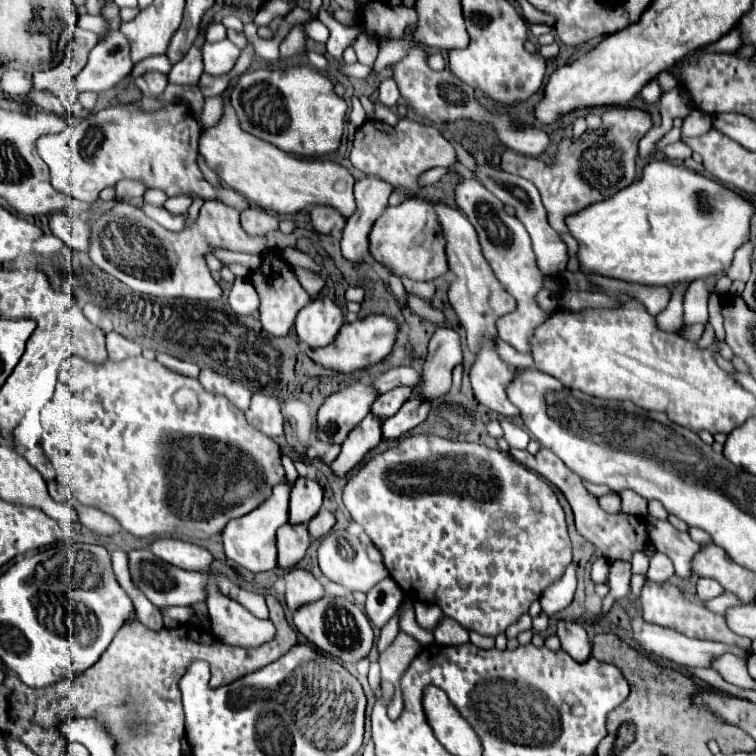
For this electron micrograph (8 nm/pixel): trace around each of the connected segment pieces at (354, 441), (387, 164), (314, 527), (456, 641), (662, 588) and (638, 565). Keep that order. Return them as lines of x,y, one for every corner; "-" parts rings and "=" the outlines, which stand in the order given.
367,415
345,439
341,445
341,453
335,461
329,463
329,469
335,477
347,477
365,457
379,445
381,441
381,425
383,421
=
403,117
395,127
391,127
387,123
369,119
359,127
349,159
365,175
377,175
389,181
393,185
389,205
397,205
403,203
405,199
419,197
421,175
433,167
451,165
455,161
455,151
449,145
449,141
437,131
435,125
=
321,509
311,521
309,521
309,535
311,539
319,539
323,535
327,535
331,531
331,527
335,525
335,517
333,513
329,513
327,509
=
445,617
435,629
435,643
437,645
463,645
469,643
469,631
463,629
457,621
=
647,581
643,585
641,599
639,599
641,601
641,607
643,607
643,619
647,623
653,623
653,625
661,625
661,627
675,629
675,631
679,631
679,633
683,633
687,637
693,637
693,639
709,639
709,641
719,641
719,643
731,645
731,647
745,647
745,651
753,651
751,649
751,641
745,639
745,637
735,635
725,625
725,619
721,615
715,615
715,613
711,613
709,609
705,609
701,605
687,603
681,593
683,591
677,585
671,585
671,583
657,585
653,581
=
641,553
641,555
633,555
633,559
631,559
631,563
633,563
633,573
639,573
639,575
643,575
645,579
647,579
647,569
649,569
649,559

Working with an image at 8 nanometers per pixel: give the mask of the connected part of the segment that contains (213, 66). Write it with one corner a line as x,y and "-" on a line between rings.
229,39
219,43
205,43
201,53
205,57
205,71
209,75
217,75
217,63
229,63

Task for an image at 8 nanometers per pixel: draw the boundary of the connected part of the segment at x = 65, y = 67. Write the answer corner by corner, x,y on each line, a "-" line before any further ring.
93,32
86,33
90,38
87,43
87,52
67,53
65,59
57,67
53,67
49,71
35,71
33,73
33,91
49,91
55,97
65,99
65,87
73,87
73,79
85,67
89,52
98,43
98,35

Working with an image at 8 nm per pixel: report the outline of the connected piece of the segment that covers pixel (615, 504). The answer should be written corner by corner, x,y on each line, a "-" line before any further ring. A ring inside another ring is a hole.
607,493
599,497
599,505
603,511
607,513
615,513
617,509
621,509
621,497
617,493

